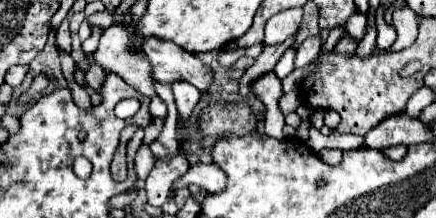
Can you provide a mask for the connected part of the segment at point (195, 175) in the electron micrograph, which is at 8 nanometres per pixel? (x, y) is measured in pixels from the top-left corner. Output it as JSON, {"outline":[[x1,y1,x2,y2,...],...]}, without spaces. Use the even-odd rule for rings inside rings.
{"outline":[[198,162,198,164,192,164,184,176,176,178,172,188,178,190,178,188,190,186,190,184,196,184,208,192,218,192,224,186,224,172,214,168,214,164,200,164]]}

